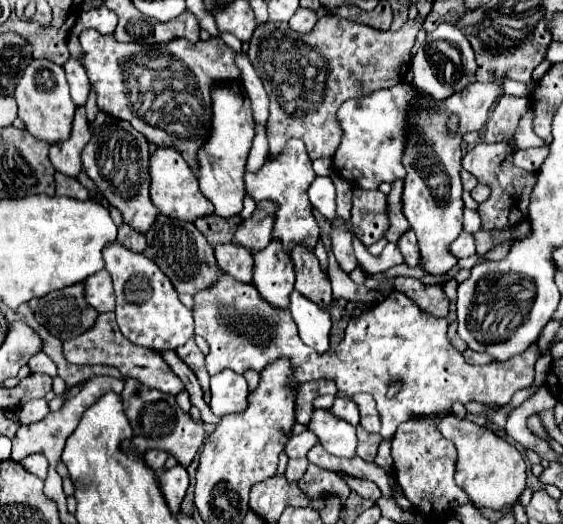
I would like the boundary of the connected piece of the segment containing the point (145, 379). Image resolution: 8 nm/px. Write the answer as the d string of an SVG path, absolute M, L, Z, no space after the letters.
M113 312L99 314L97 322L89 328L89 332L73 336L69 340L63 340L63 354L65 354L67 362L73 362L77 366L83 366L83 364L115 366L123 376L135 378L145 386L151 386L155 390L161 390L161 392L167 392L167 394L173 394L173 396L183 390L181 380L173 374L173 370L163 360L159 350L145 350L145 346L141 348L137 344L131 344L127 338L123 338L121 330L117 328Z

